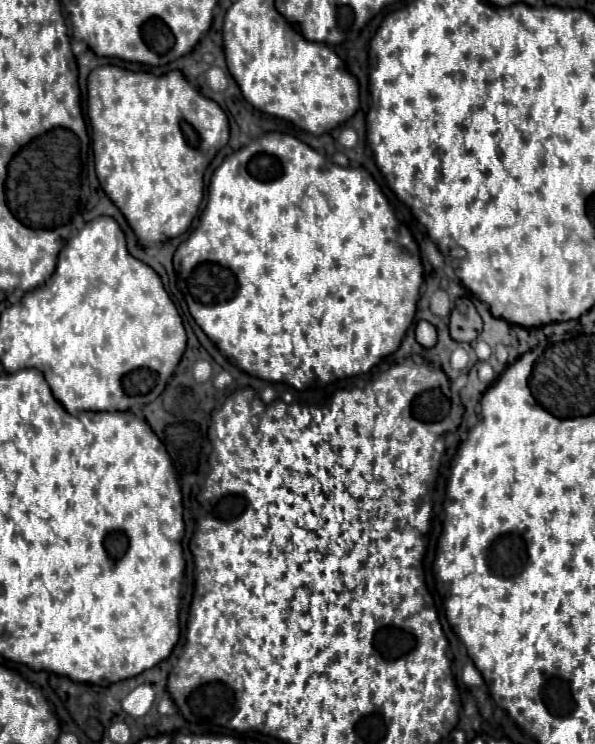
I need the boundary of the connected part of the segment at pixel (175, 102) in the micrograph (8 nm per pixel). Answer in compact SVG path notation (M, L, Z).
M99 66L89 74L87 106L97 178L105 194L125 214L141 246L165 242L187 232L203 198L205 168L229 142L229 120L221 106L199 94L179 70L155 76L151 72L133 72L119 66Z

